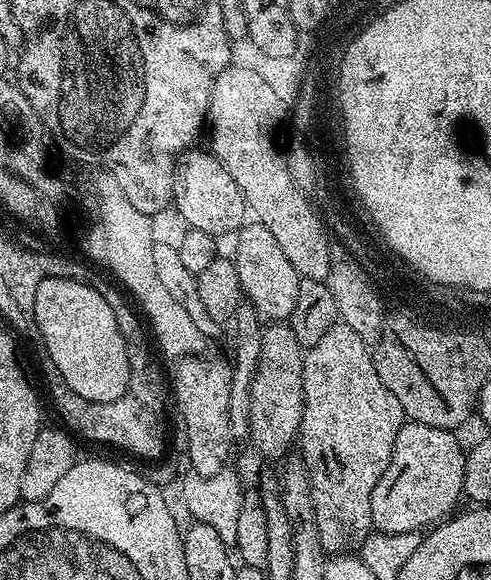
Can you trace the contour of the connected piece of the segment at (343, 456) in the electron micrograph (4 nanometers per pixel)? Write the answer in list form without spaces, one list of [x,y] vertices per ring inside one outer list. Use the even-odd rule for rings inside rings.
[[[343,322],[326,330],[316,345],[304,352],[302,386],[304,413],[300,423],[298,452],[300,448],[299,455],[308,468],[322,546],[328,554],[348,554],[359,549],[360,543],[373,531],[370,498],[374,494],[374,486],[378,486],[378,478],[382,478],[386,466],[390,466],[394,442],[400,427],[406,423],[406,417],[402,406],[398,406],[398,398],[394,398],[394,394],[386,390],[382,378],[378,378],[370,347]]]

